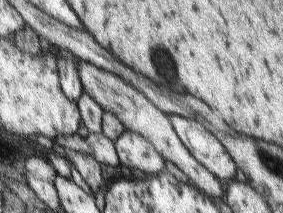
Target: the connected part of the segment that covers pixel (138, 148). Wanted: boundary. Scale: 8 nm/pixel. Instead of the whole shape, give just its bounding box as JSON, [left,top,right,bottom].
[113,129,164,175]

